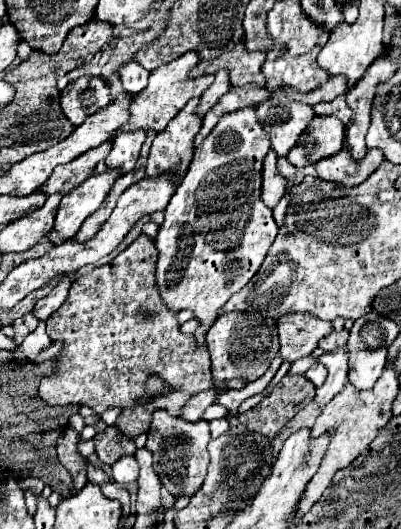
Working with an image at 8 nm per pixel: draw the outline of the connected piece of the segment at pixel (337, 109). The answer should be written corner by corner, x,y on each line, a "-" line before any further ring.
338,96
336,100
332,100
332,102
320,102
318,106
314,106
314,112
318,114
318,116
336,116
336,118
340,118
344,124
348,124
350,122
350,116
352,116
352,110
350,110
350,106
346,104
346,100
344,100
344,96

